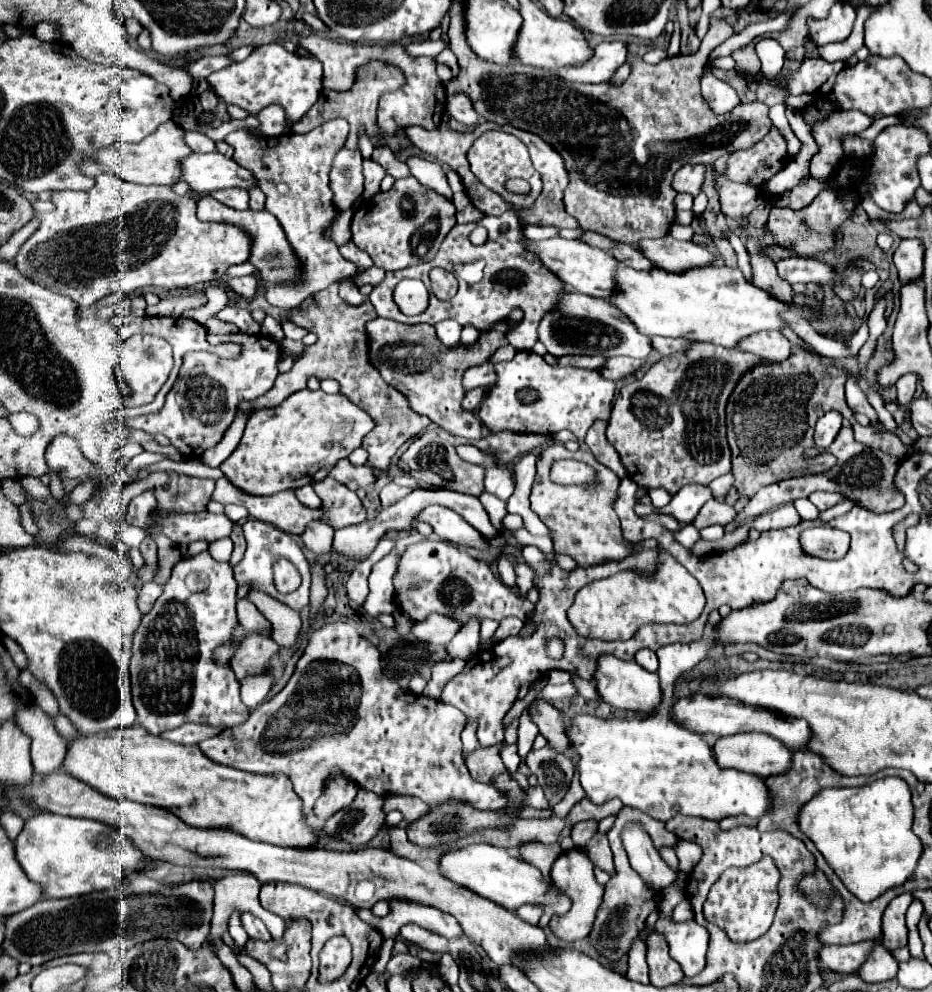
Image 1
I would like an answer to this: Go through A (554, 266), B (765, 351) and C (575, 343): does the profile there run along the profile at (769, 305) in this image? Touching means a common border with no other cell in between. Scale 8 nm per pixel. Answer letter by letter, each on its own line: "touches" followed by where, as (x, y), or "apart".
A: touches (614, 282)
B: touches (756, 332)
C: touches (627, 318)

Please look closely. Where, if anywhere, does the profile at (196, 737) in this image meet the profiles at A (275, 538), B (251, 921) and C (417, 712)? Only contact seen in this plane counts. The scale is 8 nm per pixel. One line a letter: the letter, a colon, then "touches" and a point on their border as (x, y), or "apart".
A: apart
B: apart
C: touches (212, 737)

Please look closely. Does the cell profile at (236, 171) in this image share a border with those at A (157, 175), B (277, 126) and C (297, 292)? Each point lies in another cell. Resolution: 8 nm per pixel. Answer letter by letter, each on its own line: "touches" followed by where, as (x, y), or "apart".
A: touches (179, 166)
B: apart
C: touches (245, 168)

